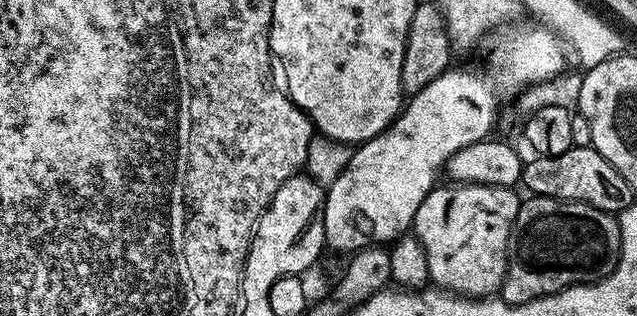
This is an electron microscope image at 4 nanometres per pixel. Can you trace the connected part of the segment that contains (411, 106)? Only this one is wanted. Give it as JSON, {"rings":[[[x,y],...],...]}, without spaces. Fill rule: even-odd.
{"rings":[[[520,23],[501,26],[483,41],[484,69],[481,72],[463,72],[456,67],[443,72],[401,107],[399,116],[387,130],[359,145],[349,155],[347,164],[335,173],[336,181],[334,176],[327,185],[324,197],[324,242],[331,251],[333,248],[336,252],[351,254],[375,244],[388,246],[405,235],[412,227],[414,214],[418,214],[418,206],[422,206],[422,198],[437,187],[436,175],[445,171],[449,158],[458,154],[458,150],[493,135],[500,103],[531,84],[544,84],[554,79],[563,70],[566,48],[560,36],[545,26],[535,28],[532,24]]]}

